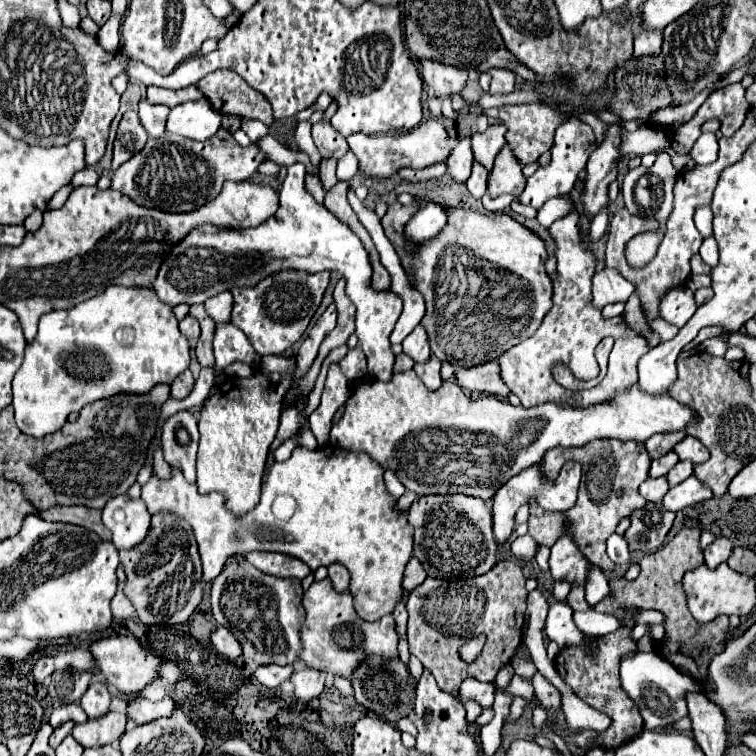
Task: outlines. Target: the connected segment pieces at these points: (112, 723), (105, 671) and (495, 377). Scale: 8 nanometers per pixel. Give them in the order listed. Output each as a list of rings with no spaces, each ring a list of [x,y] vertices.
[[[111,710],[101,718],[77,724],[71,734],[83,748],[105,746],[105,744],[111,744],[121,738],[121,734],[125,732],[125,722],[127,722],[125,712]]]
[[[111,636],[111,638],[101,638],[91,644],[91,656],[95,662],[97,672],[105,678],[107,684],[117,686],[119,692],[123,694],[137,694],[141,692],[149,682],[155,680],[157,672],[155,666],[161,662],[157,656],[149,654],[147,650],[141,648],[141,644],[133,636]]]
[[[491,360],[481,366],[473,366],[473,368],[455,368],[455,378],[461,388],[471,390],[471,392],[475,392],[475,390],[489,392],[489,394],[495,394],[501,398],[507,398],[511,394],[509,386],[501,378],[497,360]]]

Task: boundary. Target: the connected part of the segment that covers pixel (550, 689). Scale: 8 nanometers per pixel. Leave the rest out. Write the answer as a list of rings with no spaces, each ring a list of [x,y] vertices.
[[[539,672],[533,676],[533,688],[535,688],[535,696],[537,696],[539,704],[545,710],[557,712],[561,708],[561,692]]]

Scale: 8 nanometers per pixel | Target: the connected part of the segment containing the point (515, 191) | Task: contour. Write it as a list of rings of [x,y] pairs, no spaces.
[[[505,146],[495,158],[495,166],[489,174],[487,194],[493,198],[497,198],[501,194],[519,196],[523,192],[523,188],[525,188],[525,176],[521,172],[521,164],[513,156],[511,148]]]

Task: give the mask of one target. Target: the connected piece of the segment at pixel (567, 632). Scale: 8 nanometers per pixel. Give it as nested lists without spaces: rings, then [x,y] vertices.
[[[555,602],[549,608],[545,634],[549,640],[557,642],[559,648],[579,648],[585,656],[591,656],[595,652],[595,636],[587,636],[575,626],[573,610],[567,602]]]

